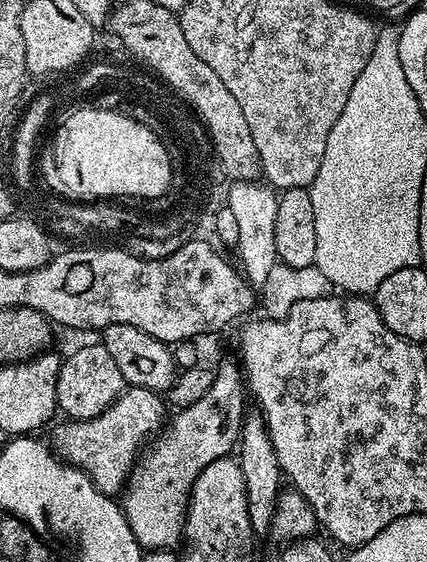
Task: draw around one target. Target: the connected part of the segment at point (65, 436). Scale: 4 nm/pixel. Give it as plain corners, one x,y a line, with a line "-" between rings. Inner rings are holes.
125,386
124,391
116,398
116,401
108,406
102,413
98,413
93,419
78,419
75,421
64,421
64,424
53,433
50,438
50,446
64,462
71,467
79,467
90,477
90,481
104,495
115,496
128,482
128,473
132,470
142,448
145,446
147,437
151,431
159,432
165,426
164,403
157,392
145,387

